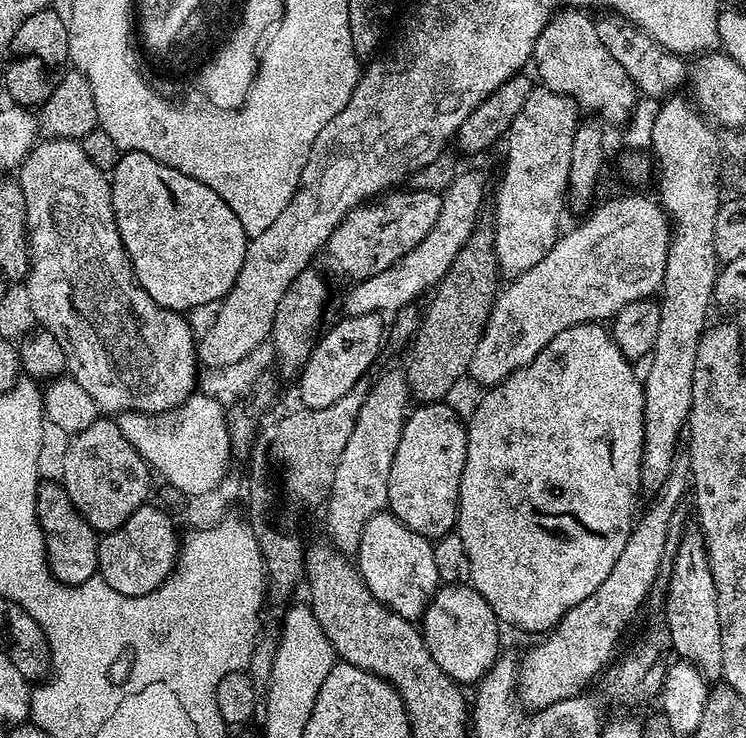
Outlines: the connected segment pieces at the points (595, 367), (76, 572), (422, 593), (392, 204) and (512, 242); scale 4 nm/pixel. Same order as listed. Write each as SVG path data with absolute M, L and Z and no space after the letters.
M589 322L586 324L575 324L566 330L562 330L562 334L558 334L558 338L554 338L549 342L536 355L534 362L530 362L524 368L520 368L514 374L510 374L502 383L489 387L485 391L488 393L481 398L480 405L473 410L472 421L467 421L468 449L466 450L466 462L464 463L462 478L460 479L460 510L456 514L455 531L460 533L462 542L466 542L466 554L470 554L471 587L476 588L478 594L482 594L482 598L486 598L486 602L490 602L490 610L494 610L494 614L500 619L501 625L508 627L509 624L510 627L521 628L524 632L550 633L555 628L556 623L571 608L578 606L578 602L582 602L582 598L590 598L590 594L594 594L594 590L598 590L598 586L602 586L602 581L606 579L606 574L610 574L610 570L614 570L614 562L618 562L618 554L622 554L622 550L626 550L626 542L630 538L634 527L634 517L637 515L636 491L641 491L642 488L640 483L640 463L642 462L642 454L644 453L644 386L638 372L636 376L636 372L632 368L635 368L633 361L627 360L622 354L622 350L618 350L618 346L612 340L611 331L603 323Z
M41 483L36 489L36 517L40 520L40 529L44 535L44 549L48 555L48 569L54 578L63 584L78 585L86 582L98 572L98 534L82 518L82 514L70 502L63 483Z
M385 510L374 514L362 530L360 546L354 553L355 563L360 569L360 576L366 582L370 594L382 602L394 614L413 622L423 621L424 612L436 589L441 587L438 570L434 563L433 541L422 534L414 534L391 512Z
M400 190L389 191L375 202L365 202L352 209L332 231L326 245L328 257L324 260L330 271L349 276L352 282L382 274L382 270L394 266L394 262L414 250L430 234L430 230L434 230L434 222L438 222L441 193L396 191Z
M537 87L526 102L526 106L522 106L522 110L518 110L518 114L514 118L512 125L508 127L506 137L506 145L508 144L508 157L504 160L504 177L500 180L500 189L496 192L496 216L494 215L494 223L496 225L496 233L494 234L494 246L496 247L496 262L499 271L508 278L515 278L522 275L526 270L530 270L532 266L538 262L542 262L542 258L546 258L546 254L554 246L556 237L561 235L560 215L563 214L564 208L566 212L566 193L568 191L568 175L570 174L570 150L574 146L574 134L578 123L578 105L575 100L568 96L563 96L557 92L549 92L547 88Z

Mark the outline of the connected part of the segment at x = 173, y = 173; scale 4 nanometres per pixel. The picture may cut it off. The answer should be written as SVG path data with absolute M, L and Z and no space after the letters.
M124 152L110 173L114 218L132 260L136 282L162 306L171 312L188 314L191 308L204 308L223 300L236 285L238 270L246 258L250 237L242 230L238 214L202 182L158 162L141 152Z

